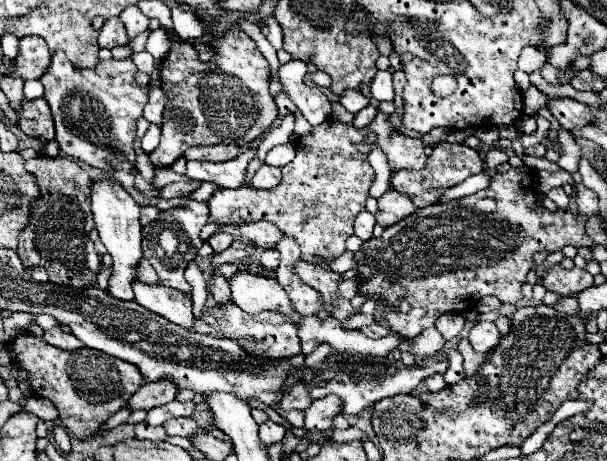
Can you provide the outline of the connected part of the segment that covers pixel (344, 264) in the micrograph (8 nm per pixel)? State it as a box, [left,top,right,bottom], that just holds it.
[321,251,355,273]

